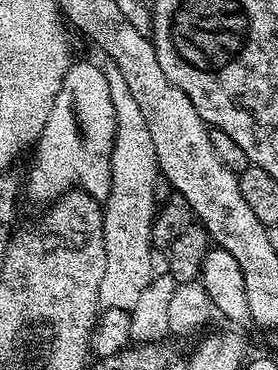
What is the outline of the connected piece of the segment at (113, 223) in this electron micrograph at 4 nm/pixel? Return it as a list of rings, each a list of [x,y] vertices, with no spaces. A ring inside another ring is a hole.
[[[114,63],[102,69],[110,87],[110,99],[116,116],[116,137],[112,140],[110,191],[103,198],[104,238],[106,239],[106,275],[102,275],[99,304],[105,309],[131,310],[142,291],[154,279],[152,273],[152,218],[158,207],[156,177],[158,166],[154,142],[122,71]]]

